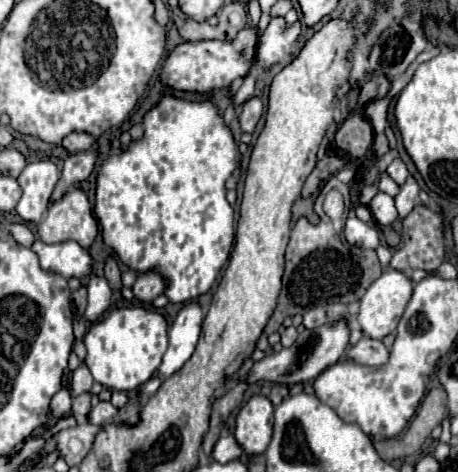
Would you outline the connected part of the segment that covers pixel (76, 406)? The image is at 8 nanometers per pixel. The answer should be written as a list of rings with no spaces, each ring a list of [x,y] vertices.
[[[80,394],[78,398],[74,398],[72,402],[72,412],[78,420],[88,420],[92,406],[90,406],[90,394]]]

